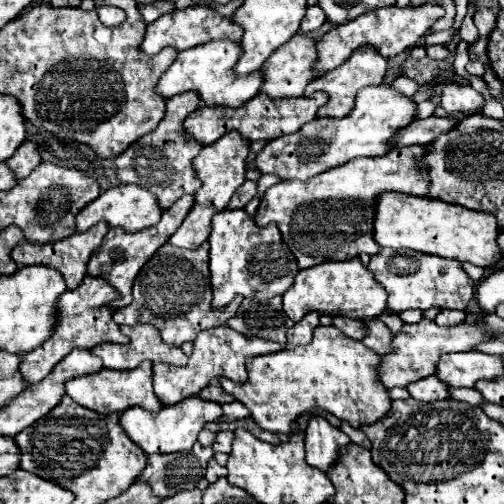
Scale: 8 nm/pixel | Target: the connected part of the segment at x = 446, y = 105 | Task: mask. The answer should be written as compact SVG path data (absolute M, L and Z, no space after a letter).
M448 83L442 87L440 105L446 113L474 115L484 107L484 97L478 91L474 91L470 85Z

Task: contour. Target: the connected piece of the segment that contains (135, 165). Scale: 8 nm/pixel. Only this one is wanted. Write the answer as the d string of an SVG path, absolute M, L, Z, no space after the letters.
M198 93L174 95L172 99L168 99L166 117L160 121L156 131L140 137L140 141L132 143L124 153L120 153L120 157L116 157L118 179L122 183L136 183L152 191L158 197L162 209L168 209L184 193L196 193L196 189L200 189L200 181L192 169L192 157L200 153L202 145L198 141L192 141L192 137L184 137L184 117L196 111L200 103L202 101Z

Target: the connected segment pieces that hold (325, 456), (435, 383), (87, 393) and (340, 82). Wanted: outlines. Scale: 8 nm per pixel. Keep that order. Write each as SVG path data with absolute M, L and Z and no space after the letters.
M314 417L306 429L306 461L326 473L338 461L340 449L348 443L348 435L332 427L326 419Z
M436 375L420 379L414 385L408 385L408 391L410 391L410 397L422 403L450 399L450 385L444 385L444 381L440 381Z
M142 361L136 369L124 369L124 371L116 371L116 369L104 369L96 375L84 375L84 377L76 377L70 379L66 383L66 393L80 403L86 409L92 409L96 413L122 413L128 407L144 407L146 411L158 413L162 409L160 399L152 393L152 361Z
M366 45L364 49L358 49L338 69L328 71L322 77L310 81L306 87L306 95L314 93L314 91L326 91L330 95L330 101L318 109L318 117L344 117L354 109L354 99L356 99L358 89L368 87L368 85L380 85L384 81L386 71L388 71L388 59L380 57L380 53L376 53L376 49L372 49L372 45Z

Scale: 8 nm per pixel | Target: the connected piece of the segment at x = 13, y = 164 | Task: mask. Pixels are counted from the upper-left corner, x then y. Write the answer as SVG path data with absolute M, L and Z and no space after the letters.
M24 141L6 163L16 173L18 179L24 179L24 177L28 177L40 165L40 161L42 159L40 159L40 147L38 147L38 143Z

